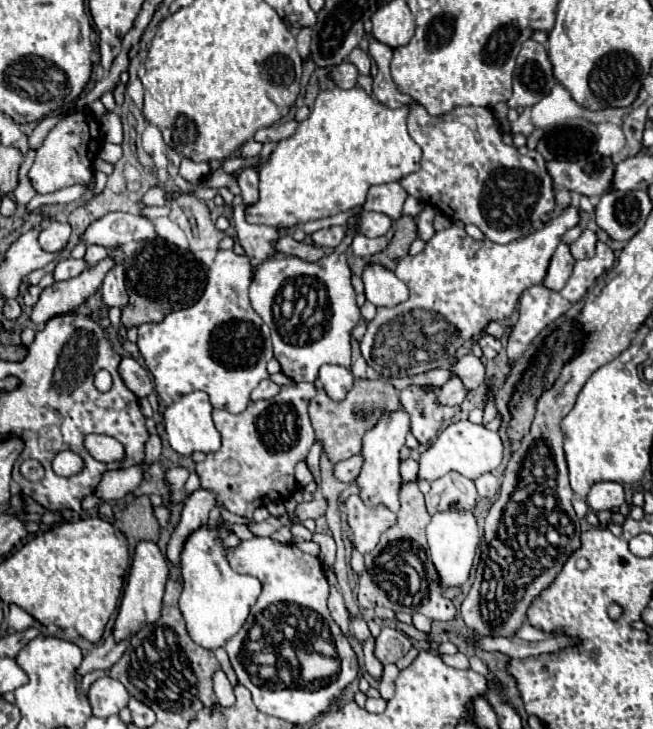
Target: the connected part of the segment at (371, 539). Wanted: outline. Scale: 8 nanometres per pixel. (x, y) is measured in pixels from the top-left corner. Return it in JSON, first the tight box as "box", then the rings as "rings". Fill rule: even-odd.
{"box":[345,495,395,555],"rings":[[[357,495],[349,497],[345,501],[345,509],[347,509],[349,527],[353,531],[355,547],[363,555],[373,551],[375,545],[379,543],[381,531],[385,531],[387,527],[391,527],[395,523],[395,513],[385,511],[385,507],[369,509],[363,505],[363,501]]]}

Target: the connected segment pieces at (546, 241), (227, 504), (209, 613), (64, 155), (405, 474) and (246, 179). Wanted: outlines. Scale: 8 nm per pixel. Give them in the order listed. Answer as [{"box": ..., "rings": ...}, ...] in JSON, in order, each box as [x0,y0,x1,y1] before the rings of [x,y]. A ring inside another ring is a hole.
[{"box":[359,207,577,379],"rings":[[[567,207],[559,217],[551,221],[551,225],[545,225],[539,231],[517,241],[511,241],[507,245],[497,245],[489,239],[477,241],[471,235],[467,235],[463,227],[457,225],[451,225],[449,229],[435,233],[427,241],[425,251],[421,251],[419,255],[407,255],[397,263],[395,275],[409,287],[409,299],[395,307],[377,307],[375,319],[367,323],[367,331],[359,341],[363,359],[369,367],[373,367],[381,377],[387,379],[413,377],[443,367],[451,361],[455,351],[465,341],[481,335],[481,331],[491,321],[507,319],[513,313],[515,303],[525,289],[529,289],[531,285],[539,285],[543,281],[549,259],[559,245],[559,237],[577,223],[577,209]]]},{"box":[197,383,315,517],"rings":[[[291,383],[291,385],[283,385],[275,397],[255,401],[243,413],[237,413],[237,415],[225,409],[213,409],[213,423],[217,431],[221,433],[223,443],[219,451],[207,453],[207,459],[197,463],[201,487],[213,489],[217,493],[217,501],[225,509],[243,517],[253,517],[253,511],[257,507],[267,505],[269,501],[287,501],[297,489],[297,481],[293,475],[295,465],[297,461],[307,457],[307,451],[315,443],[313,427],[307,415],[307,405],[313,399],[313,395],[315,395],[313,383]]]},{"box":[179,519,261,651],"rings":[[[219,519],[213,529],[205,523],[185,539],[181,551],[183,593],[179,597],[179,609],[187,623],[189,637],[197,645],[211,651],[223,647],[225,641],[241,629],[251,611],[251,605],[261,593],[261,581],[257,577],[243,575],[231,569],[227,559],[229,547],[223,543],[223,539],[231,533],[233,531],[225,527],[223,519]]]},{"box":[29,113,101,193],"rings":[[[73,113],[59,121],[43,145],[37,149],[35,161],[29,169],[29,179],[37,193],[53,193],[71,185],[87,185],[93,181],[93,161],[101,147],[101,129],[95,117],[87,113]]]},{"box":[401,459,417,483],"rings":[[[403,459],[401,461],[401,477],[403,483],[407,483],[409,479],[417,479],[417,461],[415,459]]]},{"box":[239,167,257,203],"rings":[[[245,167],[239,177],[239,187],[241,187],[241,197],[245,199],[245,203],[253,203],[253,199],[257,199],[257,169],[255,167]]]}]

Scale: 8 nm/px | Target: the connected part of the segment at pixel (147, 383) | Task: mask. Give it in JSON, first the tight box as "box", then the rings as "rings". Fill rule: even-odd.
{"box":[119,355,153,399],"rings":[[[125,355],[119,363],[119,375],[123,383],[141,399],[147,397],[153,391],[153,383],[149,377],[149,371],[131,355]]]}

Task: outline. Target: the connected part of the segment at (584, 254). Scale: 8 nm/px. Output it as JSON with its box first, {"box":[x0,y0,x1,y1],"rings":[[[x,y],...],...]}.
{"box":[571,229,597,261],"rings":[[[585,229],[581,233],[581,237],[571,243],[571,255],[575,261],[581,261],[581,259],[587,259],[587,257],[593,257],[595,255],[595,243],[597,243],[597,235],[589,229]]]}

